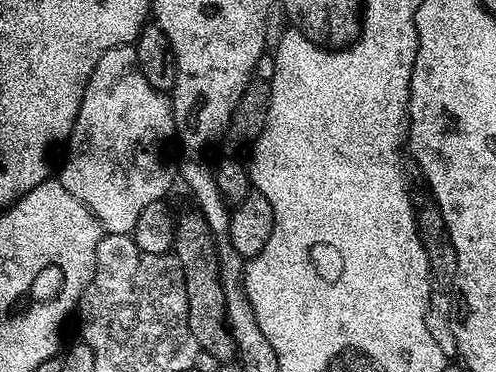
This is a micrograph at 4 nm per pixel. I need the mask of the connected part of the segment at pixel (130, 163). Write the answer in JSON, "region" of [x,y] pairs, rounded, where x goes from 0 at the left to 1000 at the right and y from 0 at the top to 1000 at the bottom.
{"region":[[[250,121],[246,126],[230,126],[204,151],[204,164],[196,164],[196,175],[179,207],[175,237],[163,272],[163,293],[155,304],[141,363],[131,376],[135,430],[129,433],[127,452],[121,460],[117,452],[115,478],[121,492],[131,497],[131,508],[139,508],[139,519],[147,519],[147,530],[161,535],[192,575],[196,594],[208,608],[214,629],[262,632],[268,613],[276,605],[276,583],[284,583],[284,570],[296,554],[308,551],[308,540],[317,540],[319,535],[335,538],[339,532],[337,522],[345,513],[345,470],[349,481],[349,460],[347,452],[345,460],[337,452],[337,438],[329,430],[329,392],[335,390],[337,371],[347,371],[351,363],[353,317],[349,315],[343,263],[331,247],[308,239],[308,228],[300,228],[300,218],[292,218],[292,196],[284,196],[284,185],[276,175],[276,142],[270,124]]]}

